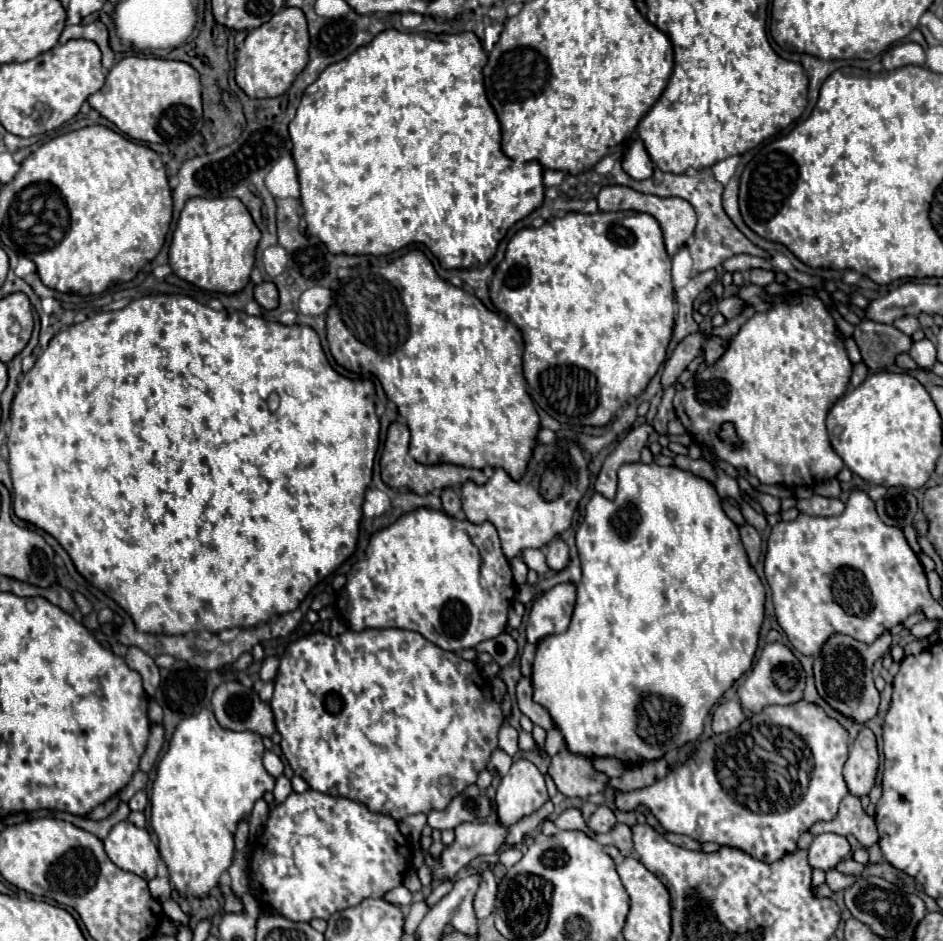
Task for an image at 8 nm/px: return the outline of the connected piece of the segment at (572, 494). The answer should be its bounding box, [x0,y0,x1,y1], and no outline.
[460,441,590,559]

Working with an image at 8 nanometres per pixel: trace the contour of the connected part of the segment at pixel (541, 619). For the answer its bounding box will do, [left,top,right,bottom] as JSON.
[526,583,574,643]

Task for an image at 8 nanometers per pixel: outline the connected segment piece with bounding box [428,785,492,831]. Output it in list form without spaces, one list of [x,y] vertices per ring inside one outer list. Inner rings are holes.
[[[470,785],[468,789],[464,789],[464,793],[460,793],[460,797],[452,801],[452,805],[448,805],[448,809],[428,813],[428,825],[438,831],[454,829],[464,821],[478,821],[490,811],[492,807],[484,791],[480,791],[476,785]]]

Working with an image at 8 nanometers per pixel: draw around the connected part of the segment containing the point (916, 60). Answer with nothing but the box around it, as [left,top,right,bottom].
[882,41,926,69]

